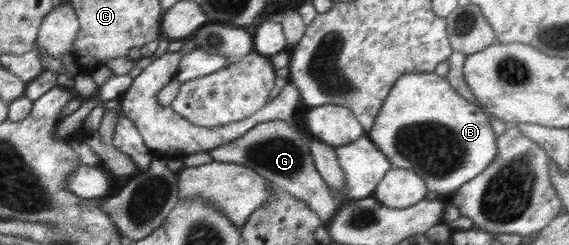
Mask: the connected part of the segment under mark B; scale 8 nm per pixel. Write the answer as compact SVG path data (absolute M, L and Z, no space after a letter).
M413 72L399 77L398 82L389 90L366 136L385 154L393 167L412 170L419 178L423 178L429 192L437 192L439 197L447 200L465 182L483 172L497 154L497 135L491 128L487 114L478 105L463 98L445 77L435 72Z

